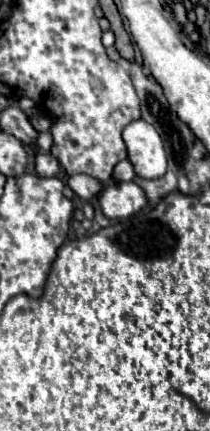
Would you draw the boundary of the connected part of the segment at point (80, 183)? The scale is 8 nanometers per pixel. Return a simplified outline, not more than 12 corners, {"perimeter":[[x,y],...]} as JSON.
{"perimeter":[[72,175],[68,187],[82,199],[100,193],[100,183],[88,175]]}

